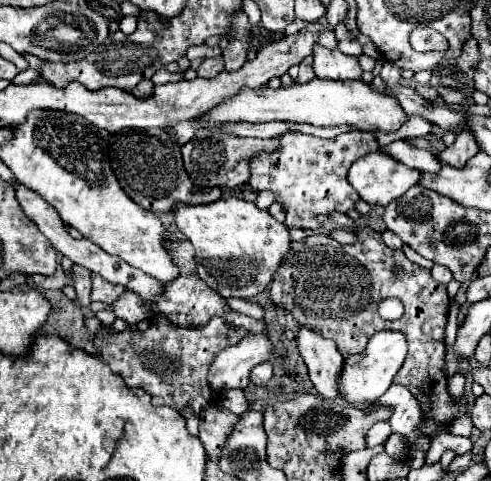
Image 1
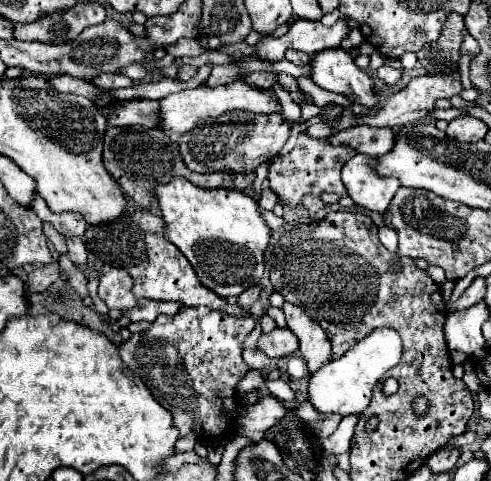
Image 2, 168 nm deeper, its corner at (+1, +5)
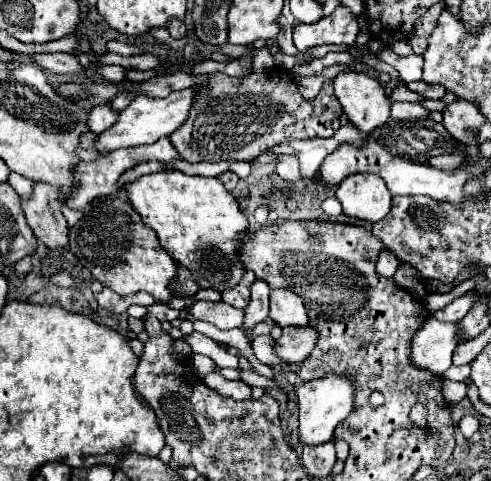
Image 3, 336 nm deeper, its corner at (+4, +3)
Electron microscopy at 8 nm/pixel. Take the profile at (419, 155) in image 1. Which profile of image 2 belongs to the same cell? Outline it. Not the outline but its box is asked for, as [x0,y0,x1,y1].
[332,126,394,158]

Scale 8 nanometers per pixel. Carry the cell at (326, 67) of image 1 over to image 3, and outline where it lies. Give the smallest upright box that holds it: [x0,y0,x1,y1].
[333,72,391,132]

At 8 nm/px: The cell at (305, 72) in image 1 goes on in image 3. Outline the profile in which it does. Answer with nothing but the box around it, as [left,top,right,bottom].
[275,14,297,54]

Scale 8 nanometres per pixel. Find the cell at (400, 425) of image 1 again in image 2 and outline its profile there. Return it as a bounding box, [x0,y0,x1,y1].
[316,414,360,458]

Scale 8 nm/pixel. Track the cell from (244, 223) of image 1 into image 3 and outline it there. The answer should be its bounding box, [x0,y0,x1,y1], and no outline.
[125,170,249,292]

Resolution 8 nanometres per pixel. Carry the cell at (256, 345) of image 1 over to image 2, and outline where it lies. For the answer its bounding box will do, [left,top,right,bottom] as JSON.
[260,328,298,358]

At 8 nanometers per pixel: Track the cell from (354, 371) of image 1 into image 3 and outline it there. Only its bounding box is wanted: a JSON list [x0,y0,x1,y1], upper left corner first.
[297,374,355,446]

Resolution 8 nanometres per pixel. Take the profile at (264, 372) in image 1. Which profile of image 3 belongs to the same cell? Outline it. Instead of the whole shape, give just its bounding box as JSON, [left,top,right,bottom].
[243,278,269,332]

